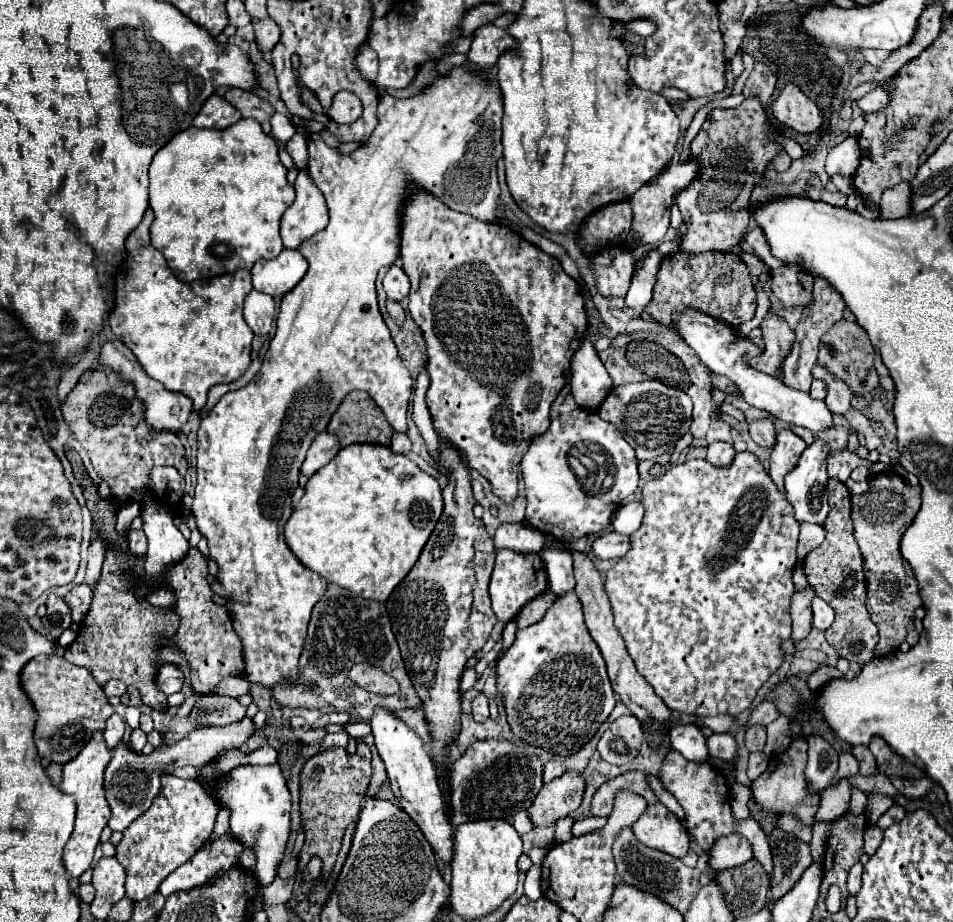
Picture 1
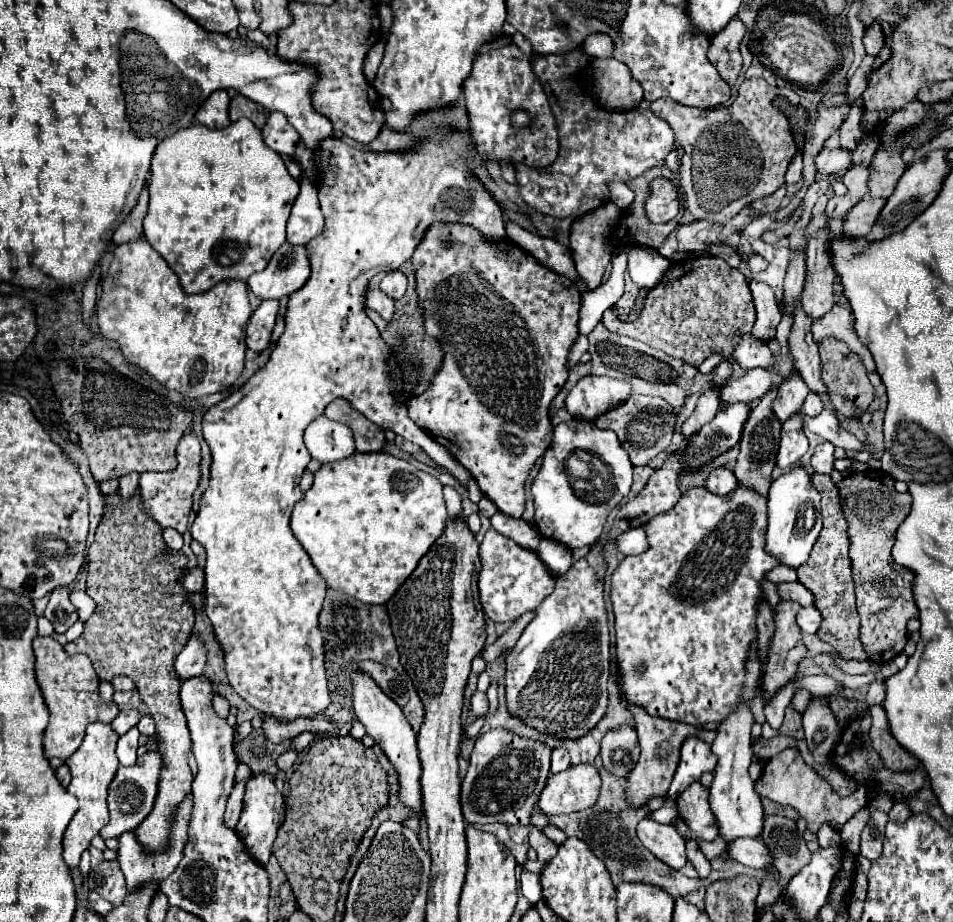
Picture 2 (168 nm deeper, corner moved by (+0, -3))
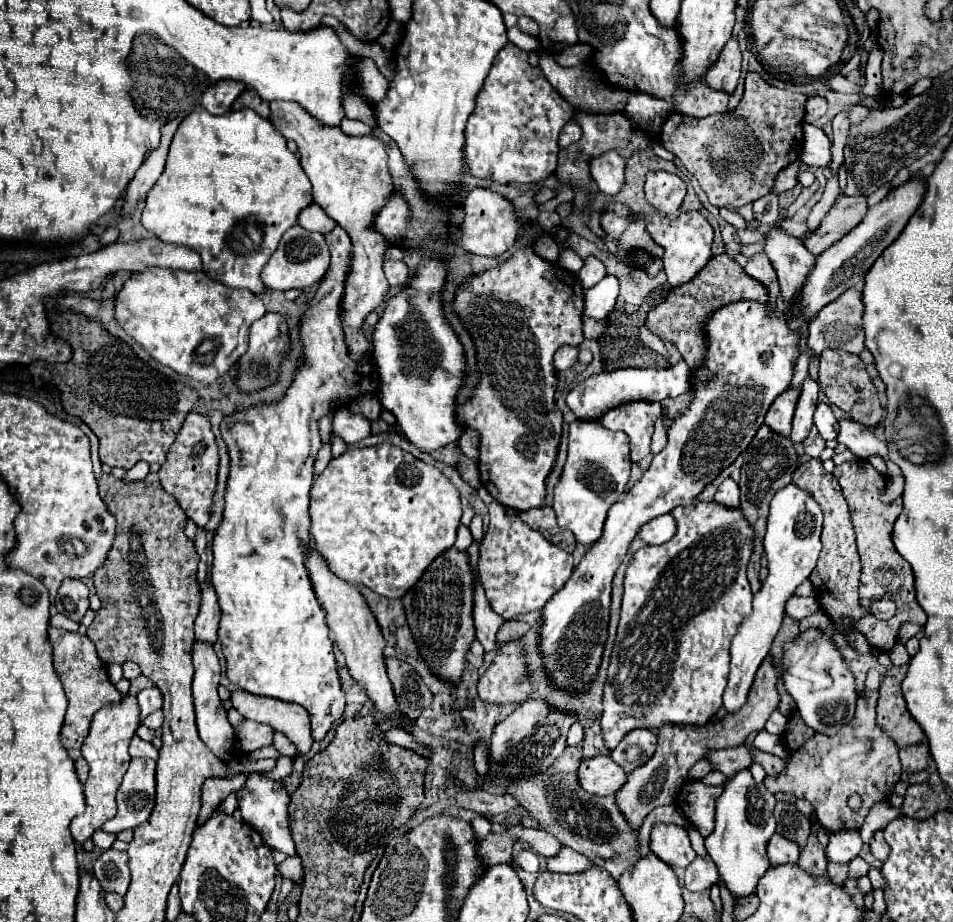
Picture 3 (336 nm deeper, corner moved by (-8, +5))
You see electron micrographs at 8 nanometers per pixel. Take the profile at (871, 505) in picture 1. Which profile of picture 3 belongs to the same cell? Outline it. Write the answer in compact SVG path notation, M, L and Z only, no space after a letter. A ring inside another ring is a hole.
M850 460L844 462L842 466L836 466L832 470L832 476L838 480L842 494L850 506L850 516L852 516L852 526L856 532L856 542L858 542L858 552L860 552L860 560L862 560L862 578L860 578L860 606L868 606L872 600L878 598L890 598L896 602L898 612L892 620L880 622L876 620L856 620L854 626L856 628L864 628L864 636L868 638L870 646L880 648L882 652L892 650L892 646L896 644L896 636L898 636L898 628L904 622L914 622L924 626L926 624L926 614L920 608L920 604L916 602L916 592L914 592L914 574L910 564L896 552L894 544L892 544L892 526L894 520L898 518L900 510L902 510L902 502L900 498L892 504L882 504L880 502L880 494L886 488L886 478L882 474L878 474L872 464L868 460Z

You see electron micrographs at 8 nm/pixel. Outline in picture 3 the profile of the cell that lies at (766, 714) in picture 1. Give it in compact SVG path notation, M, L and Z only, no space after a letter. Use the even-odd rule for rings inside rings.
M774 710L772 716L768 718L764 730L770 732L770 734L784 734L784 730L786 730L786 718L778 710Z

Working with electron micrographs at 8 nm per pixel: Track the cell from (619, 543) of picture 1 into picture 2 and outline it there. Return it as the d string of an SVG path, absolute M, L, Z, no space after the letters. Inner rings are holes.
M630 528L630 530L622 532L622 534L616 538L616 548L618 548L624 556L642 554L642 552L648 548L644 530L642 530L642 528Z

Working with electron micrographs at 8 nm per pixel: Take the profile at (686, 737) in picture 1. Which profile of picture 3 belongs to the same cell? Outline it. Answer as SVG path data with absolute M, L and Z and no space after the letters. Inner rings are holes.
M746 746L726 748L726 750L714 750L714 754L708 754L706 760L714 766L714 770L722 772L726 778L732 778L736 772L752 766L752 756Z

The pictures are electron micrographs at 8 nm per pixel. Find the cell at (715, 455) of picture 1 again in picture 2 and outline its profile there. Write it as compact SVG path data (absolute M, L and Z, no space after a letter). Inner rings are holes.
M724 466L714 468L714 470L708 474L708 478L706 478L706 486L710 488L710 492L722 494L722 496L724 496L724 494L730 494L736 484L738 484L738 480L736 480L734 472L728 470L728 468L724 468Z

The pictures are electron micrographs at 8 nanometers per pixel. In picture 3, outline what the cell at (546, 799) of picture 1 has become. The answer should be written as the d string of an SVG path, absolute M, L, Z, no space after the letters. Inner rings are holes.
M586 758L578 770L578 778L582 788L594 796L610 796L616 794L618 788L626 784L626 772L610 758Z

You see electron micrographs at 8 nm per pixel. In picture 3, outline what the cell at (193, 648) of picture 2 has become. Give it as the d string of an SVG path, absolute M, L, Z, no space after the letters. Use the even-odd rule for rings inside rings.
M198 580L198 586L200 586L200 594L202 594L202 600L200 600L200 612L196 616L196 640L200 642L210 642L214 644L216 638L218 638L218 622L220 622L220 606L218 606L218 596L214 592L214 586L212 582L200 582Z

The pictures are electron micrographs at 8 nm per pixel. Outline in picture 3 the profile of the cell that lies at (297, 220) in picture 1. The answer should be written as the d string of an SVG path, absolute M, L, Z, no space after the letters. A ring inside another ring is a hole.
M310 204L310 208L302 210L302 216L298 216L298 224L306 230L314 230L314 232L332 232L336 228L336 222L332 218L328 218L324 214L322 208L318 208L318 204Z

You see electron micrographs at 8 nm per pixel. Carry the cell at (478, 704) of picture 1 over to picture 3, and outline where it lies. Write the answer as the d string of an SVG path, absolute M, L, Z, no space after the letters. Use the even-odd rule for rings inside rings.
M520 640L500 644L500 652L494 656L490 668L478 680L478 696L480 696L480 700L496 702L496 704L522 704L532 696L532 692L534 692L534 688L530 684L526 652L524 652Z

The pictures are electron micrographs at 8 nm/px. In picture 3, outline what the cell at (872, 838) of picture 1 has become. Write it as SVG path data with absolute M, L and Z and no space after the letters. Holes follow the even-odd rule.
M874 832L872 840L870 840L870 850L872 850L874 858L880 860L880 862L884 862L884 860L888 858L888 854L890 854L890 846L886 844L882 832Z

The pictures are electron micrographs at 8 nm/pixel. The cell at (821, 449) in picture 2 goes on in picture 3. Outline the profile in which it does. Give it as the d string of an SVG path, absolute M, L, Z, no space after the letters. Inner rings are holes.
M818 404L816 414L814 414L814 426L818 428L818 434L824 440L836 440L838 430L840 430L838 420L836 420L836 416L828 404Z

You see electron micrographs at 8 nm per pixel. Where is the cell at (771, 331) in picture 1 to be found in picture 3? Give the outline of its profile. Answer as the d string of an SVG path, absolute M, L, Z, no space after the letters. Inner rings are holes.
M764 252L754 254L754 256L748 260L748 264L744 266L744 272L746 272L748 276L752 276L754 280L762 282L762 284L770 290L770 302L768 302L768 304L776 304L776 296L778 296L778 292L780 292L780 286L778 286L778 278L776 278L774 268L770 266L770 260L766 258L766 254L764 254Z

